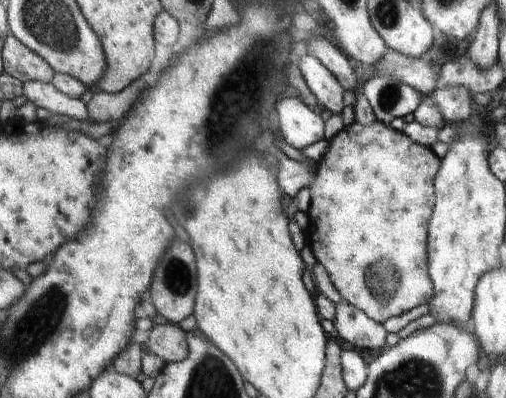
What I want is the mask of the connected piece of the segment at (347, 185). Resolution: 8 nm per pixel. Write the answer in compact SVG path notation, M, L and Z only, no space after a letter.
M376 120L366 125L356 121L344 125L331 137L329 150L317 163L316 179L310 187L311 200L306 212L306 237L310 243L307 253L313 262L326 269L342 301L360 309L376 323L383 324L390 317L428 304L434 297L434 285L428 275L426 229L436 205L433 183L438 165L440 159L432 153L432 149L414 143L404 131L399 132Z

